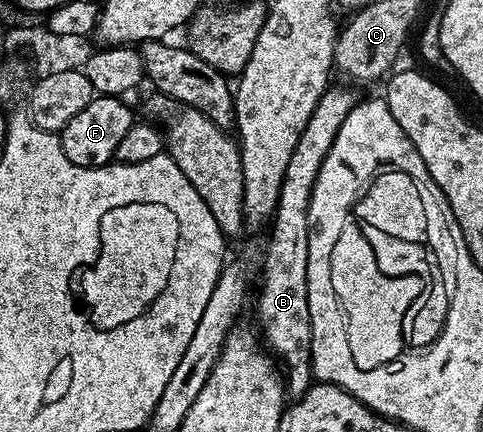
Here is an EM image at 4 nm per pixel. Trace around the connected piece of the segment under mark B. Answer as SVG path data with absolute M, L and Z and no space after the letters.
M335 86L328 87L319 99L305 130L299 135L293 158L289 158L289 166L281 182L279 201L269 224L271 236L266 237L266 252L261 271L263 285L259 288L258 331L270 355L285 369L286 391L290 395L292 392L292 397L295 398L302 396L313 383L313 326L309 318L309 202L313 186L337 138L337 132L341 130L347 115L355 109L356 103L357 96L349 89Z

